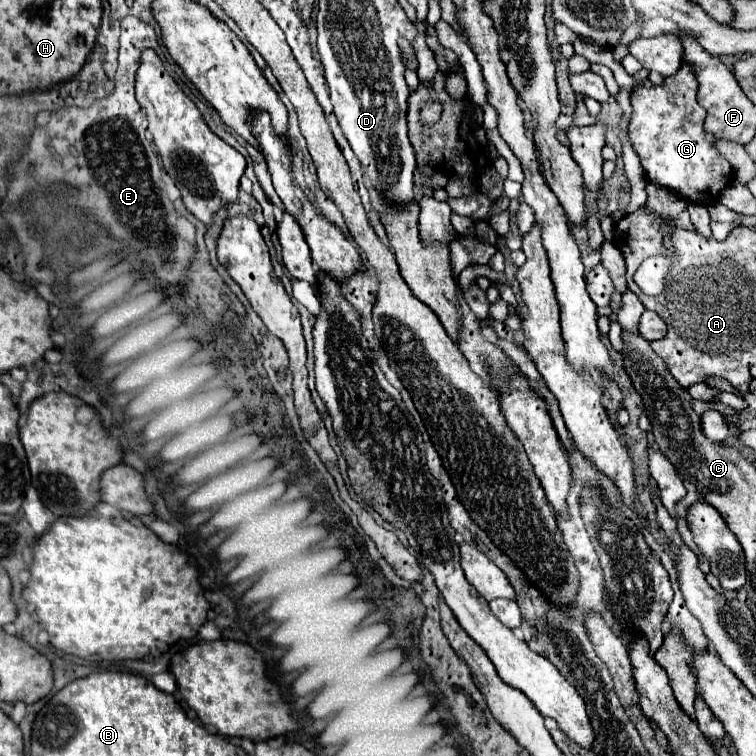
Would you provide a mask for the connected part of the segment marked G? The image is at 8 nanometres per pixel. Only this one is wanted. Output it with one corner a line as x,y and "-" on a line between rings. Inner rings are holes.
682,64
680,72
666,78
662,86
656,88
638,88
632,92
632,120
630,120
630,138
634,144
634,150
638,152
642,160
642,168
646,174
650,174
650,182
656,186
664,186
676,194
680,194
688,202
702,202
706,206
716,204
720,198
720,190
732,182
732,168
730,162
724,160
718,150
714,148
714,136
708,134
702,124
706,118
706,110
696,102
698,82
692,66

